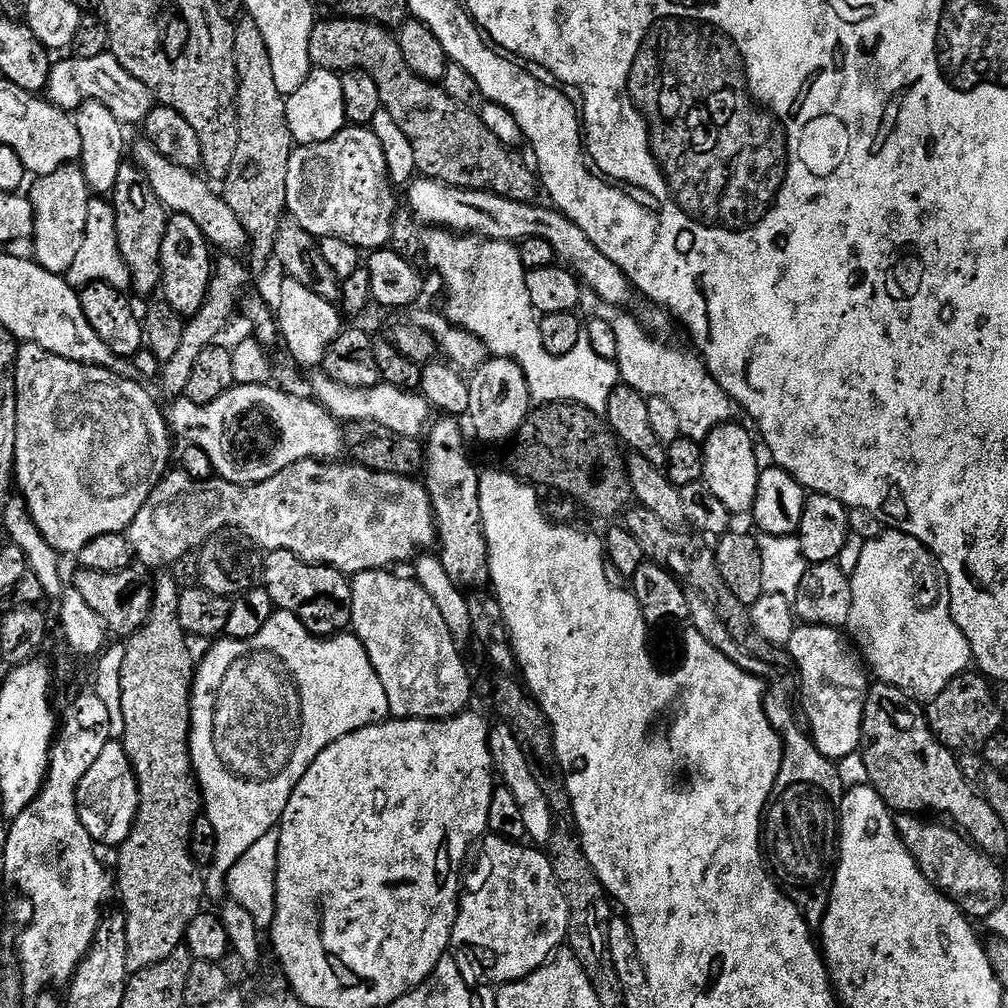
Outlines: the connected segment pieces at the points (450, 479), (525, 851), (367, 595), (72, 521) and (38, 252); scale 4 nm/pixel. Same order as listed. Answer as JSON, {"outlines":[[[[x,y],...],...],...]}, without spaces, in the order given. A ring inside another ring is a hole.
{"outlines":[[[[445,414],[439,418],[440,421],[437,419],[427,429],[426,443],[424,444],[424,467],[422,469],[422,483],[428,491],[428,497],[432,503],[432,513],[436,519],[438,555],[442,566],[446,566],[446,574],[450,574],[450,582],[454,582],[457,588],[461,590],[480,590],[483,589],[480,587],[483,584],[487,585],[490,580],[488,543],[484,533],[482,502],[480,501],[481,473],[476,472],[471,458],[468,457],[468,448],[464,445],[464,432],[460,429],[461,421]]],[[[491,834],[483,837],[483,844],[484,857],[480,864],[484,867],[484,877],[473,892],[465,891],[460,897],[460,912],[454,922],[451,951],[460,969],[473,981],[484,980],[480,982],[499,986],[534,974],[534,970],[555,957],[568,938],[568,903],[558,878],[554,878],[551,859],[539,847],[527,848],[527,843],[504,840]]],[[[377,570],[374,572],[358,572],[351,577],[352,582],[352,622],[351,631],[360,639],[378,678],[382,682],[382,690],[386,690],[388,699],[388,711],[393,717],[401,720],[448,720],[452,716],[458,716],[469,707],[472,700],[472,680],[468,677],[468,668],[464,665],[464,660],[460,657],[461,649],[458,647],[450,630],[446,626],[446,621],[442,618],[438,606],[434,606],[434,598],[422,590],[422,586],[415,578],[408,580],[404,576],[395,576],[392,570]]],[[[44,352],[44,360],[48,360],[48,364],[40,364],[40,372],[32,372],[32,380],[28,380],[23,389],[16,389],[18,444],[14,484],[24,491],[22,499],[42,538],[61,554],[79,554],[82,546],[98,538],[98,534],[124,532],[132,525],[138,510],[142,510],[146,498],[150,498],[152,489],[169,469],[173,437],[162,408],[160,412],[151,394],[142,385],[135,384],[135,379],[49,352]],[[62,370],[64,380],[58,380]],[[56,404],[62,404],[62,410],[52,410]]],[[[73,163],[50,175],[37,177],[32,183],[28,197],[35,216],[33,257],[47,272],[65,275],[82,250],[91,190],[81,167]]]]}

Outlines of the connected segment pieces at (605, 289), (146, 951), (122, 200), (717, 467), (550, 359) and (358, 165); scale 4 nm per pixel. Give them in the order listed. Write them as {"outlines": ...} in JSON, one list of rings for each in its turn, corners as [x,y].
{"outlines":[[[[423,178],[412,180],[407,191],[407,207],[421,225],[457,234],[485,236],[488,240],[519,242],[527,240],[529,236],[546,238],[546,242],[556,248],[557,257],[576,273],[588,290],[598,294],[598,298],[612,305],[628,306],[626,304],[634,297],[633,286],[623,270],[614,266],[614,262],[610,262],[610,258],[606,258],[602,250],[598,250],[598,246],[594,246],[594,242],[590,242],[590,238],[578,230],[576,223],[555,207],[535,208],[537,205],[532,202],[523,204],[483,190],[450,188],[437,180]]],[[[168,570],[161,571],[157,580],[152,584],[152,605],[148,611],[148,617],[143,626],[135,632],[133,636],[127,637],[126,643],[123,645],[124,657],[122,658],[121,666],[121,704],[122,717],[125,719],[125,734],[122,739],[124,753],[128,755],[128,760],[132,764],[132,772],[136,776],[136,785],[138,786],[138,810],[136,817],[132,823],[130,834],[124,840],[124,843],[119,845],[120,852],[120,876],[118,880],[118,900],[122,905],[122,911],[126,918],[126,966],[132,972],[142,970],[146,966],[154,966],[154,962],[162,962],[162,958],[166,958],[170,954],[174,954],[174,950],[178,946],[178,937],[181,935],[182,928],[178,923],[176,925],[176,912],[172,909],[172,895],[175,892],[189,892],[192,896],[205,895],[204,885],[200,879],[202,876],[201,869],[198,867],[195,860],[192,859],[192,853],[188,851],[188,839],[192,833],[194,822],[202,815],[202,797],[200,794],[200,785],[196,782],[196,774],[192,770],[192,759],[190,758],[190,746],[188,739],[190,738],[190,730],[192,729],[192,678],[194,675],[194,656],[192,660],[192,652],[188,649],[190,643],[189,637],[182,630],[182,622],[178,618],[178,602],[182,591],[181,585],[176,585],[176,580],[172,577],[173,573]]],[[[124,162],[118,170],[118,178],[110,195],[110,203],[116,215],[120,253],[132,275],[131,291],[136,291],[140,296],[148,296],[155,288],[157,291],[161,287],[160,255],[169,213],[164,203],[154,194],[143,172],[132,162]]],[[[729,422],[718,426],[704,445],[704,479],[703,483],[714,490],[714,495],[726,506],[726,510],[733,514],[751,513],[756,495],[758,494],[758,478],[762,471],[762,464],[756,461],[756,444],[752,436],[737,422]]],[[[541,330],[536,332],[536,352],[528,360],[517,363],[526,374],[527,386],[533,403],[538,406],[546,404],[570,403],[582,405],[591,412],[605,413],[608,409],[610,394],[620,383],[619,367],[608,359],[595,353],[590,346],[589,334],[582,330],[577,345],[570,354],[554,356],[545,350],[542,344]]],[[[346,126],[334,138],[330,138],[321,144],[310,144],[307,146],[293,147],[290,154],[289,166],[287,167],[286,177],[286,202],[288,203],[287,215],[293,216],[295,227],[301,228],[303,231],[308,231],[310,235],[315,238],[323,238],[326,236],[333,236],[334,238],[342,238],[346,242],[350,242],[361,250],[384,250],[389,247],[391,242],[392,223],[395,220],[398,211],[398,204],[396,204],[396,196],[394,193],[394,185],[389,180],[388,170],[386,164],[386,155],[382,150],[382,143],[378,142],[378,138],[372,132],[371,127],[368,126]]]]}

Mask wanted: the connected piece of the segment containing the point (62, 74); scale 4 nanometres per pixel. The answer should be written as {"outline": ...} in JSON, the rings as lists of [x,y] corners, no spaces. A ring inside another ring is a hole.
{"outline":[[[111,54],[85,60],[68,58],[61,64],[60,61],[53,63],[46,96],[56,107],[65,110],[75,110],[84,101],[96,100],[106,106],[124,126],[143,125],[154,107],[151,90],[138,82],[138,78],[131,76],[118,62],[118,58]]]}

